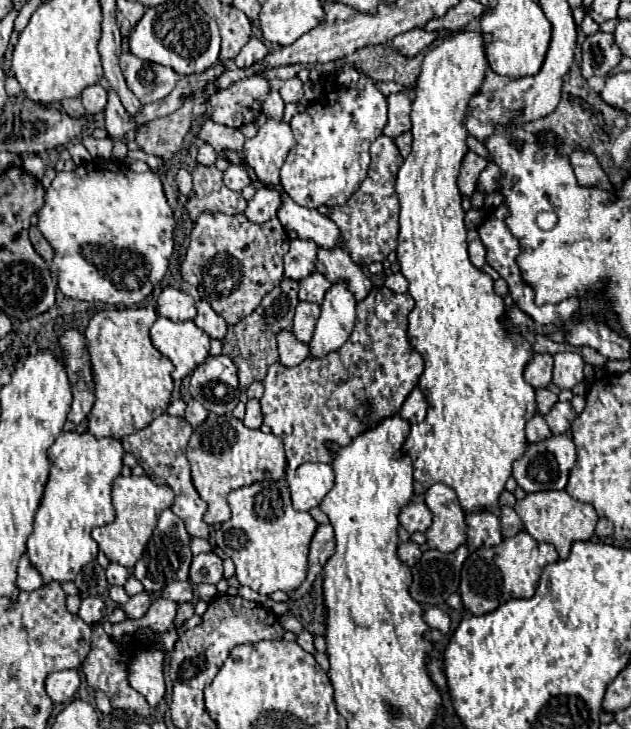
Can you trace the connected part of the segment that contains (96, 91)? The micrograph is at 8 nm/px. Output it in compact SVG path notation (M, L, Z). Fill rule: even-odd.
M101 84L89 86L89 88L85 88L83 94L81 94L81 102L83 102L83 106L85 106L87 116L95 116L95 114L99 114L99 112L105 110L107 90L105 90Z

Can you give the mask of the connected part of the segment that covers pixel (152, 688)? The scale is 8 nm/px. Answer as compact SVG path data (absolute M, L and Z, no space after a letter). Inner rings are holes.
M155 646L139 648L129 662L129 684L143 694L151 706L155 706L166 693L163 664L165 652Z

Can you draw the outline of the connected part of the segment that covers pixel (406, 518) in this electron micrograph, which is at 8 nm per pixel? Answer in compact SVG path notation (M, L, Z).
M413 500L401 510L399 522L409 534L425 532L431 526L431 512L423 500Z

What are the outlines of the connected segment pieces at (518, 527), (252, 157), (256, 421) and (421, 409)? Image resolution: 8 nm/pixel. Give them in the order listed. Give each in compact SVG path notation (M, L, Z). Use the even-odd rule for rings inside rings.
M503 506L501 512L499 512L499 520L501 520L501 532L503 532L503 538L511 538L515 536L517 532L523 530L523 522L521 518L517 516L517 512L509 506Z
M267 120L253 138L245 140L243 158L255 170L259 180L277 184L279 168L293 146L295 138L289 124L279 120Z
M249 400L247 402L247 412L245 412L245 418L243 418L243 424L251 430L259 430L261 424L263 424L263 412L261 412L261 406L259 406L259 400Z
M415 388L407 400L403 402L403 408L399 412L401 418L409 420L411 424L417 424L417 422L423 422L425 420L425 414L427 414L427 400L423 396L423 392L419 388Z

